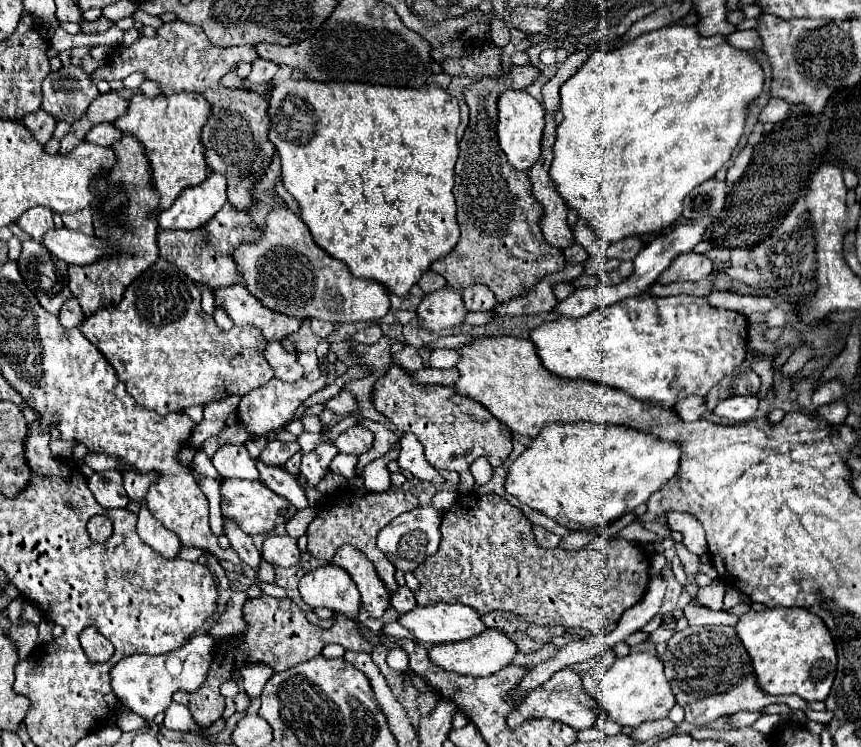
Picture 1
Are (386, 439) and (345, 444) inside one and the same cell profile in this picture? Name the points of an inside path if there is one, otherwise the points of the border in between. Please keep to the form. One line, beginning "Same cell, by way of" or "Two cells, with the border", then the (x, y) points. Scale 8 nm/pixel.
Two cells, with the border (359, 425), (369, 428), (371, 431), (373, 431), (375, 436), (372, 448), (370, 448), (370, 450), (368, 450), (366, 453)

